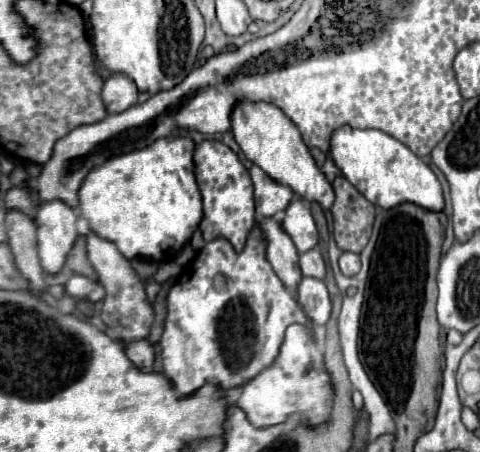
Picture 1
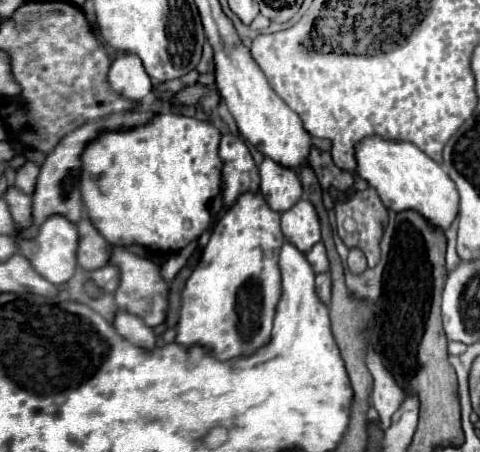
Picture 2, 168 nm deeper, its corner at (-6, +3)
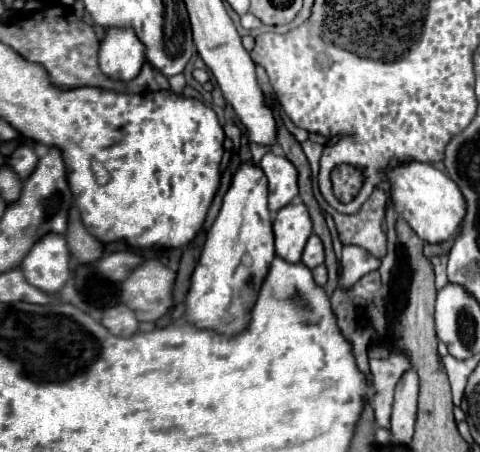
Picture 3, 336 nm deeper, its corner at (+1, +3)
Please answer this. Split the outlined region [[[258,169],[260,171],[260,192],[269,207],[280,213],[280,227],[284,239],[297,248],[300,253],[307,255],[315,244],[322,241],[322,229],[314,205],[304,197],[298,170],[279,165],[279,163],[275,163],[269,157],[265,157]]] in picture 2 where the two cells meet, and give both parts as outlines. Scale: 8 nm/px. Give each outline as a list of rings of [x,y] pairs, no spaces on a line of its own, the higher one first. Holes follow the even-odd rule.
[[[265,157],[258,169],[260,192],[274,211],[281,214],[303,198],[298,170],[279,165],[269,157]]]
[[[303,196],[291,209],[280,214],[280,227],[284,239],[291,243],[303,255],[319,241],[322,241],[322,229],[314,205]]]

